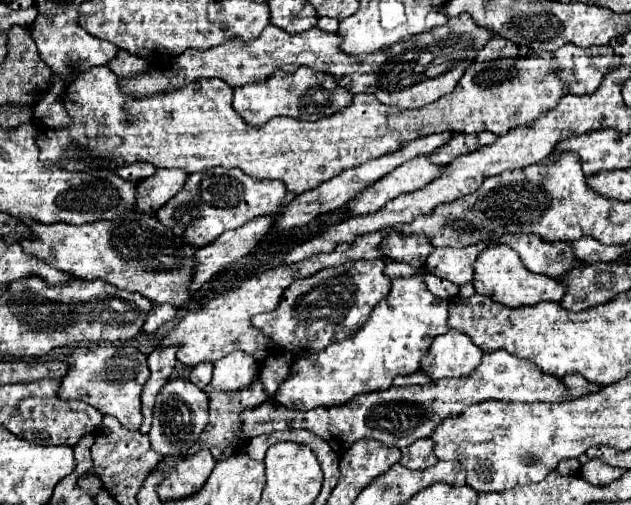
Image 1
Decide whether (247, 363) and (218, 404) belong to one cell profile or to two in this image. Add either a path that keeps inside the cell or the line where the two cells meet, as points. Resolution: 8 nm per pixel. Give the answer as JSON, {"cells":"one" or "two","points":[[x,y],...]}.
{"cells":"two","points":[[212,363],[213,372],[210,384],[229,395],[251,387],[258,380]]}

